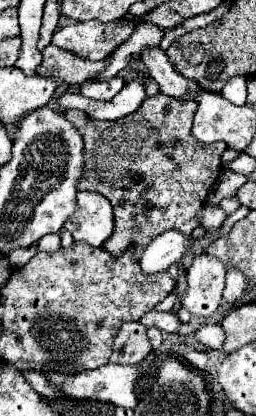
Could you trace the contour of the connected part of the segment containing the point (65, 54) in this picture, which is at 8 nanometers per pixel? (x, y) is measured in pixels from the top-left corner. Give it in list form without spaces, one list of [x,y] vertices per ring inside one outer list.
[[[47,45],[43,49],[43,61],[39,63],[39,75],[51,75],[63,79],[67,85],[93,79],[107,61],[87,61],[69,51],[63,51],[55,45]]]

